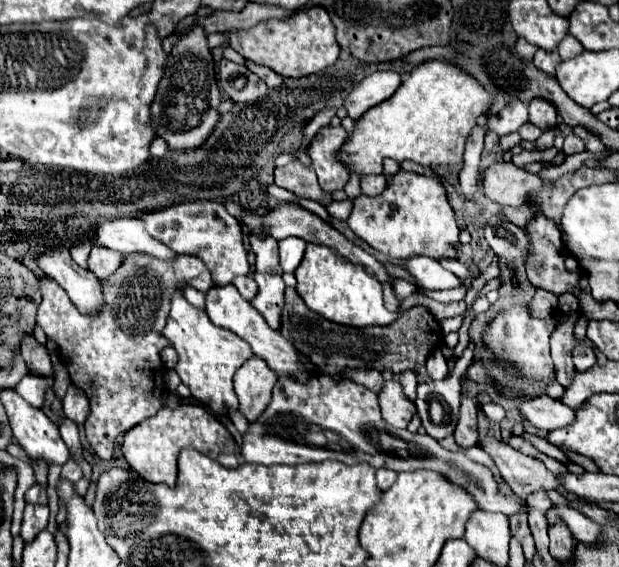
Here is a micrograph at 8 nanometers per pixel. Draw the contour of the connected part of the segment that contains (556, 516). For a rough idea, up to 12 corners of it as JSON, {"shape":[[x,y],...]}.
{"shape":[[567,504],[547,510],[547,524],[565,524],[577,544],[595,544],[601,524]]}

